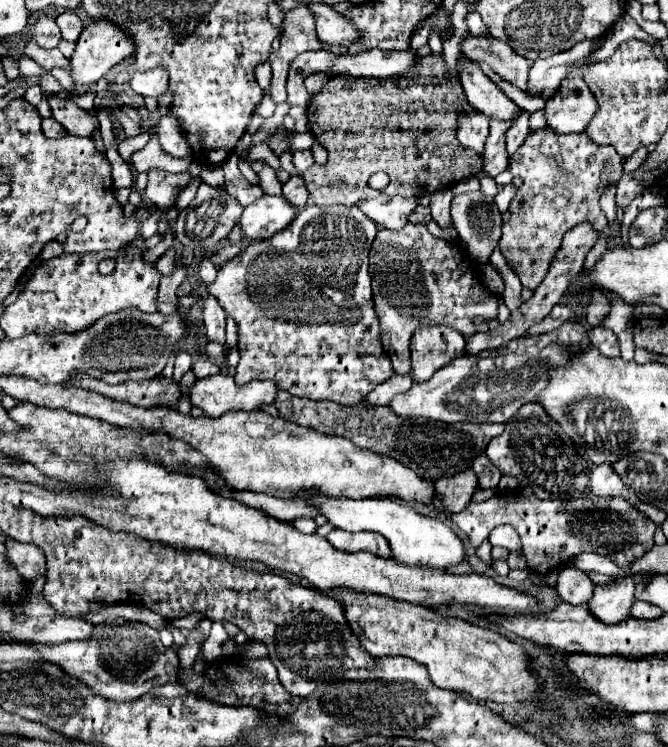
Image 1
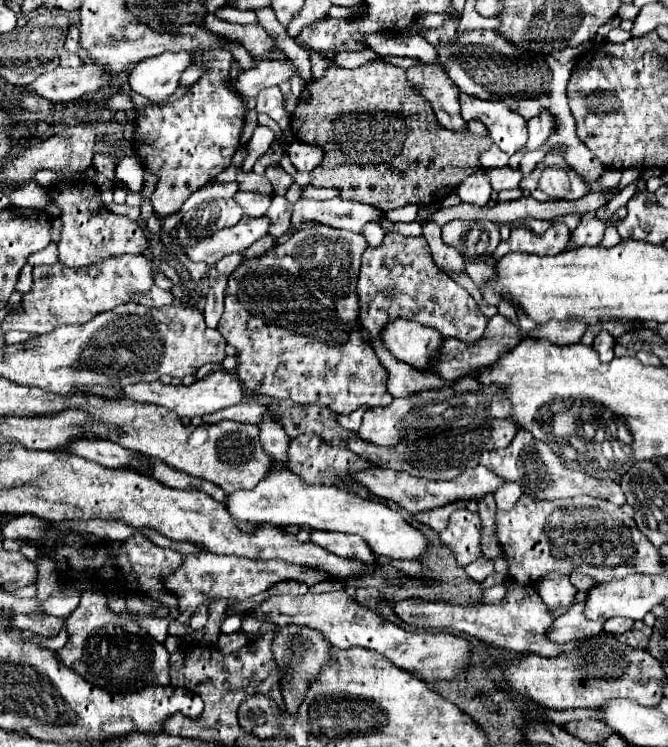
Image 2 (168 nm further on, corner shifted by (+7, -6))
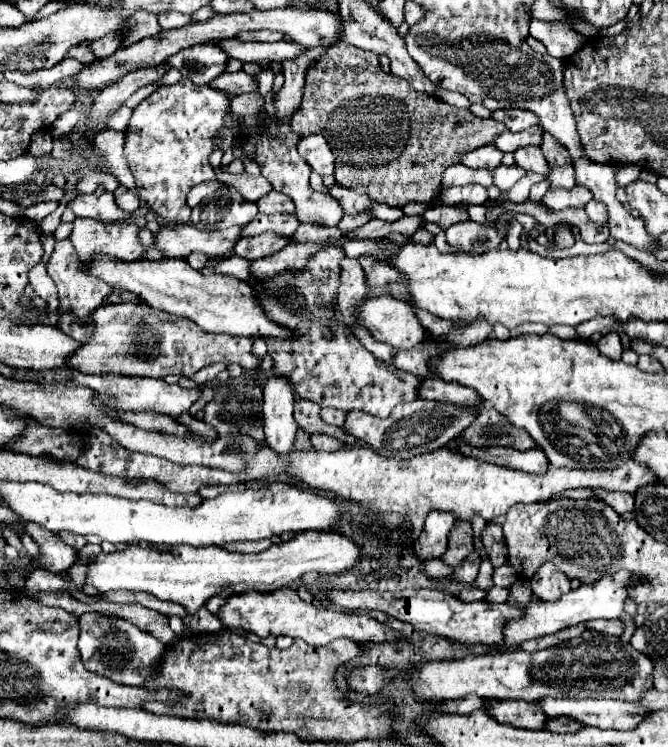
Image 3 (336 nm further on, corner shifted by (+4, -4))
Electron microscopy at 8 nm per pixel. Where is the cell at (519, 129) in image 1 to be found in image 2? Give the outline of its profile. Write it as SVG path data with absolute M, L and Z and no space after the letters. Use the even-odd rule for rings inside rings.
M491 146L489 150L479 154L479 166L481 168L503 168L507 166L509 156L503 154L503 150L499 150L497 146Z

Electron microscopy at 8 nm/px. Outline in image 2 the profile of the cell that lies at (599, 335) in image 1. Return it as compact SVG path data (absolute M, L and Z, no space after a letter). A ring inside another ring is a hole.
M601 330L601 332L595 336L593 348L597 350L601 362L611 362L611 360L613 360L613 356L615 356L615 354L613 354L613 346L615 346L615 338L613 338L609 332Z

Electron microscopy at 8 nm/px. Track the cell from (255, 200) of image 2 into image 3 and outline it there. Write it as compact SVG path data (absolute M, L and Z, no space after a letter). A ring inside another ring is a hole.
M276 190L262 196L256 204L258 204L260 212L264 212L264 214L274 214L274 212L290 212L290 214L294 214L292 200L288 196L284 196L284 194L276 192Z

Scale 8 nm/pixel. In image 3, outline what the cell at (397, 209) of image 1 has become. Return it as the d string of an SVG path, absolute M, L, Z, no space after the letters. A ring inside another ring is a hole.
M262 118L256 126L246 130L246 154L250 160L260 164L262 176L274 186L276 192L282 192L290 196L296 204L296 218L300 222L320 222L326 226L338 226L338 222L344 218L344 208L340 202L324 192L314 192L309 182L311 168L302 160L302 156L296 150L296 142L300 140L298 134L292 132L290 124L278 124L270 118Z

